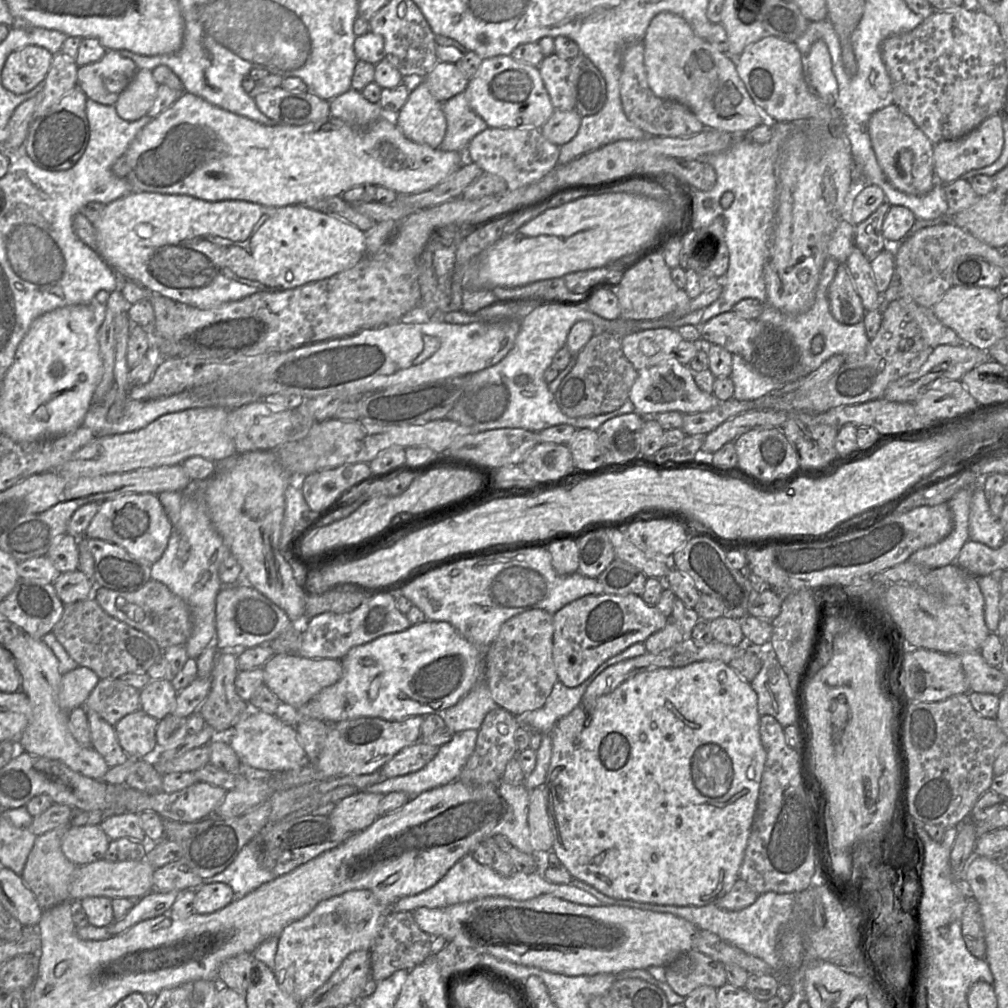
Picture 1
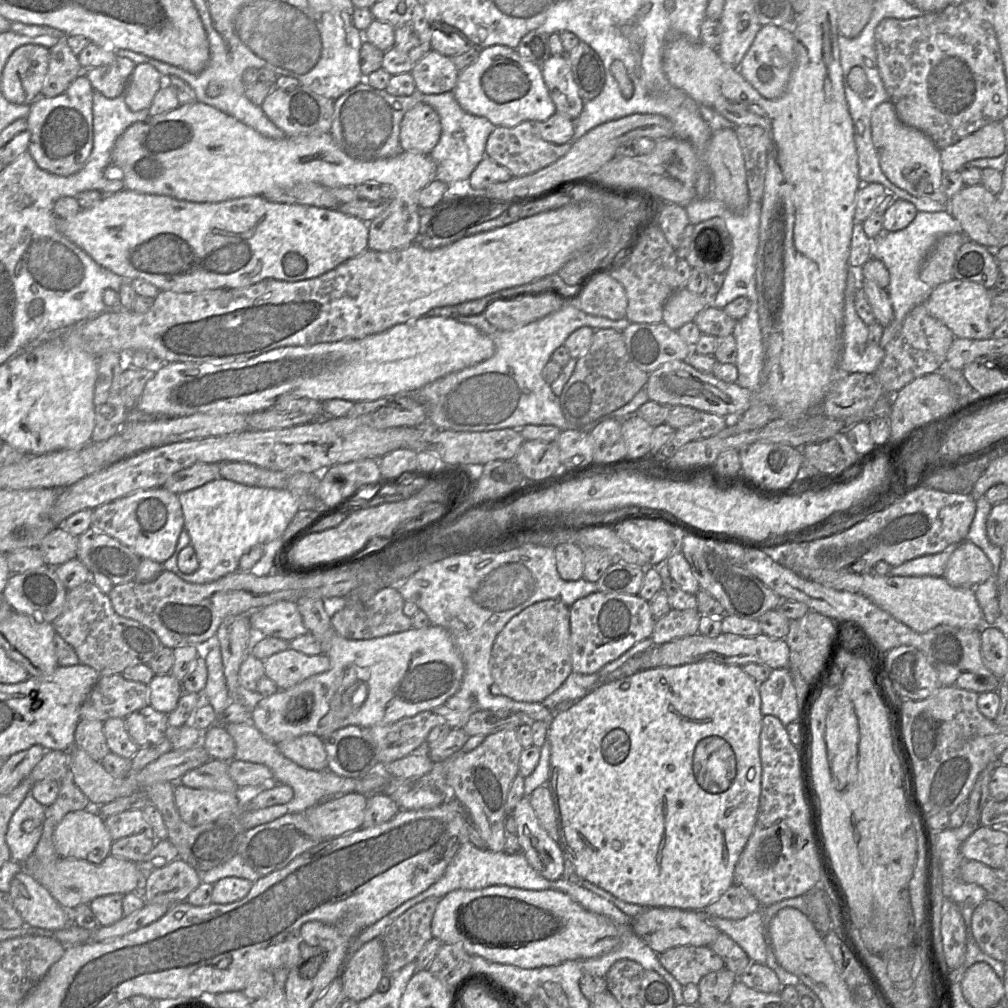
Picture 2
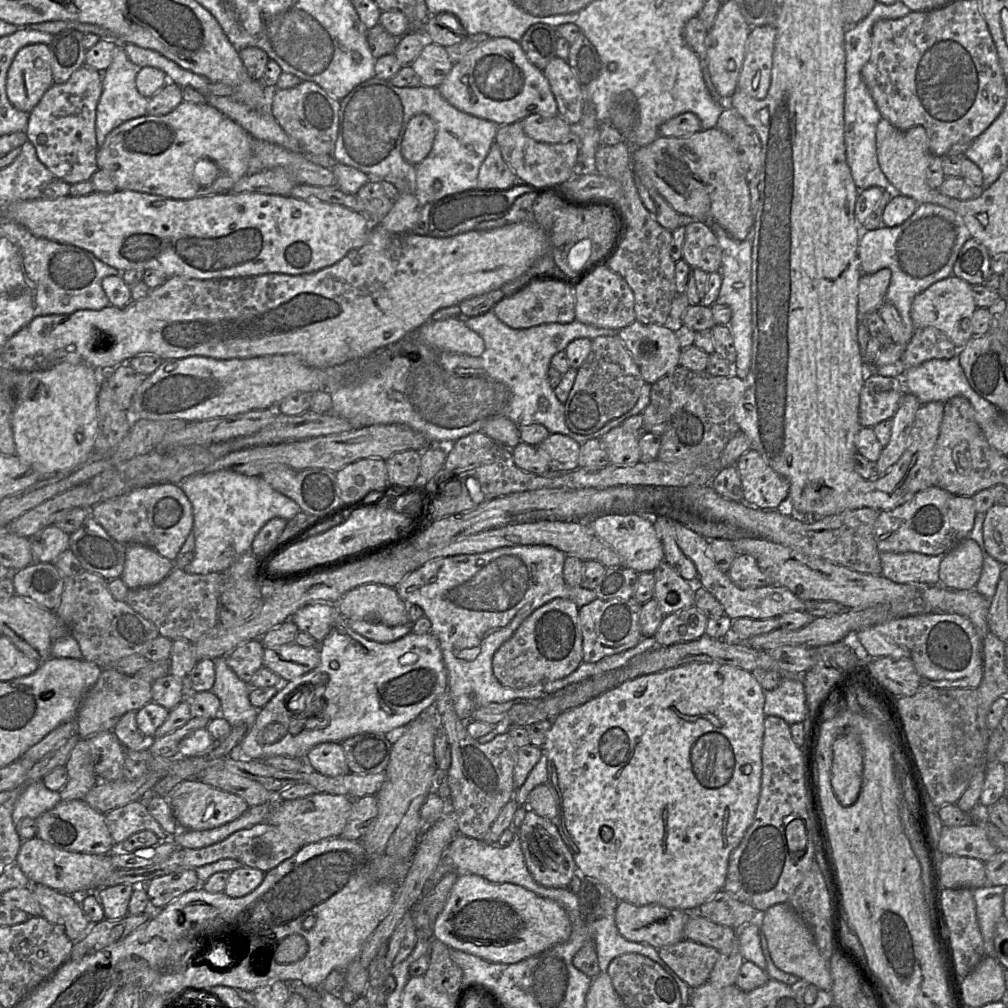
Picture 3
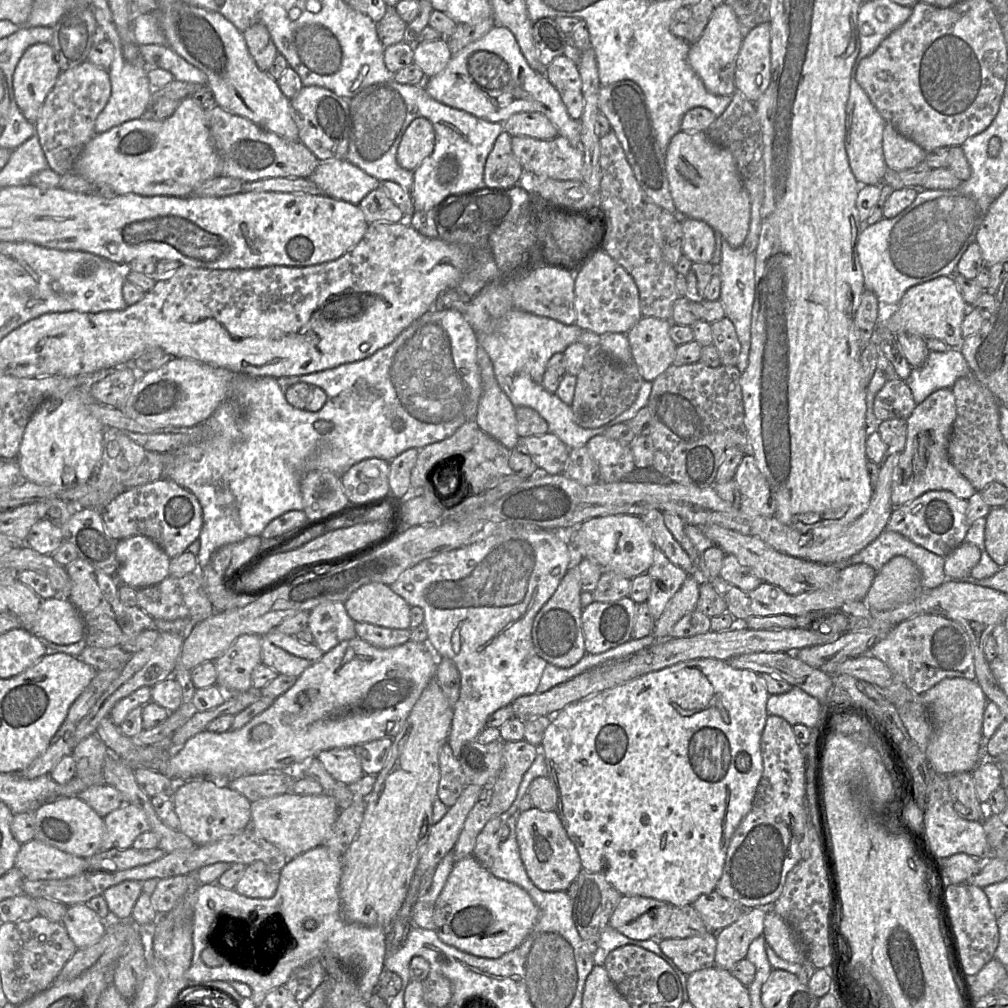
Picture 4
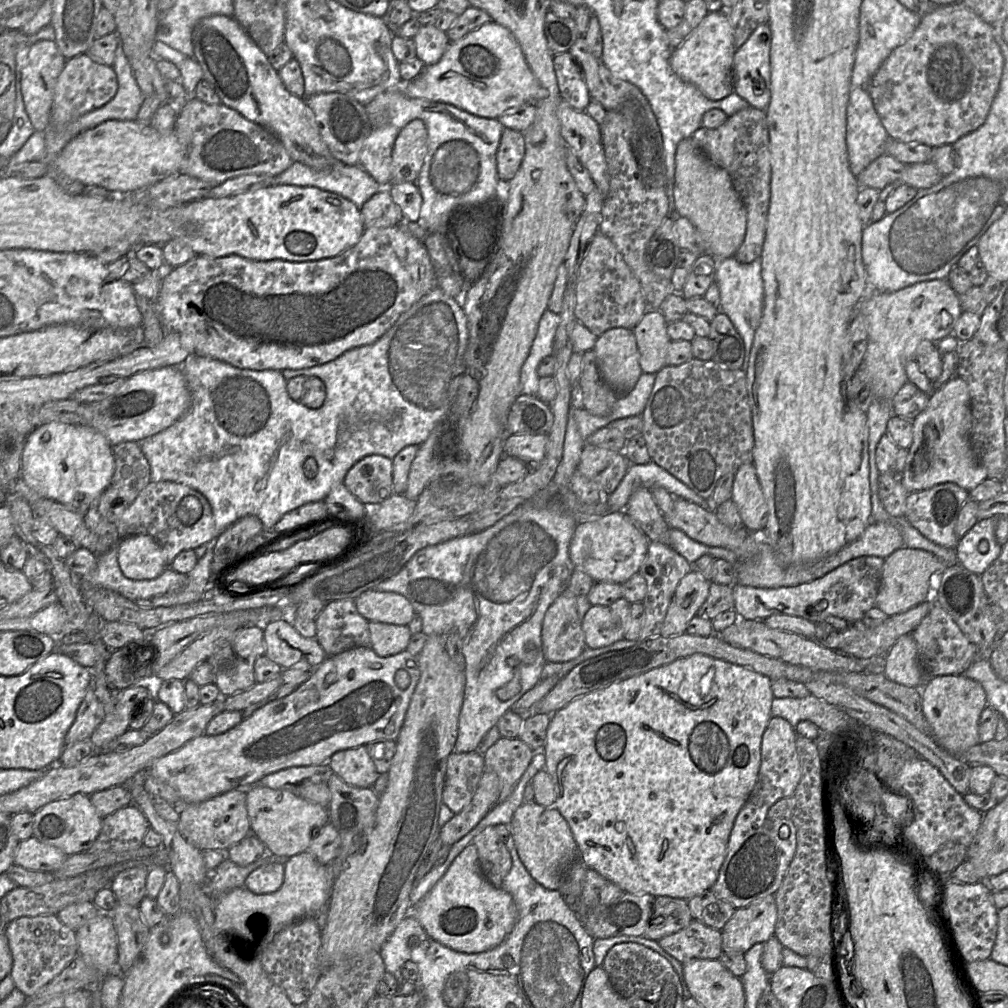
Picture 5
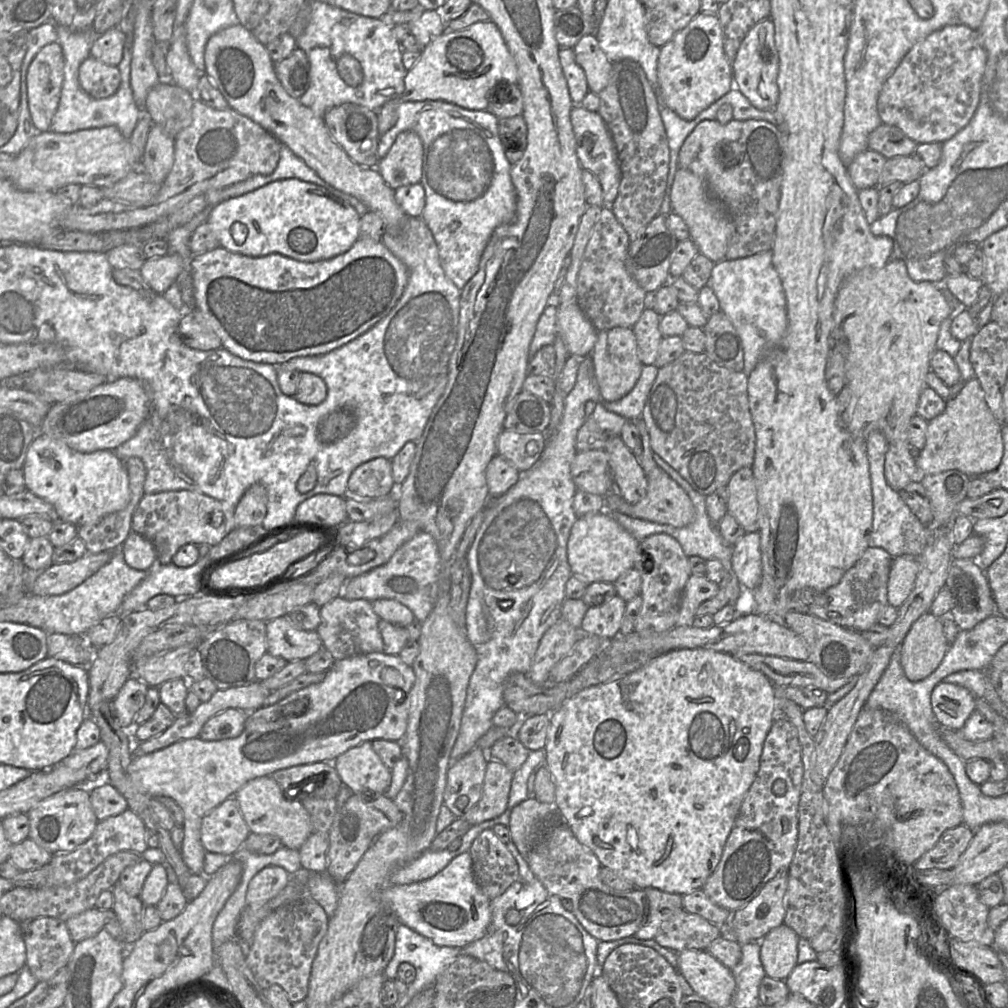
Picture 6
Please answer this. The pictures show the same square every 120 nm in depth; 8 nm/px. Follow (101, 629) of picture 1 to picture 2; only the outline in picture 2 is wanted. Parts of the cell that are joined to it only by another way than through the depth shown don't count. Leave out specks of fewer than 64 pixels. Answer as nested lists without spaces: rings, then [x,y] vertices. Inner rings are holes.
[[[92,580],[67,590],[62,612],[51,624],[55,633],[73,648],[80,664],[92,667],[100,676],[122,674],[128,667],[148,664],[162,648],[152,630],[118,615],[108,595],[102,593]]]

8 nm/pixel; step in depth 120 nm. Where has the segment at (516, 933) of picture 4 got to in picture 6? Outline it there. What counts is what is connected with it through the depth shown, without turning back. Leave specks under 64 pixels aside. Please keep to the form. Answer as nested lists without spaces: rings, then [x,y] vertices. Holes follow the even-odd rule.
[[[469,851],[456,856],[430,879],[412,884],[390,884],[383,891],[383,900],[393,908],[400,923],[431,939],[438,946],[464,947],[484,937],[491,923],[491,899],[481,891],[474,878]]]

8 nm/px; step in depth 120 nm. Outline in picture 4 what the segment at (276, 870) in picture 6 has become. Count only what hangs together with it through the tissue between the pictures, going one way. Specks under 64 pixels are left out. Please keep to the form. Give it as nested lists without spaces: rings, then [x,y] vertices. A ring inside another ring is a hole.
[[[262,861],[249,864],[235,886],[235,890],[246,897],[268,899],[275,895],[280,871],[271,871]]]

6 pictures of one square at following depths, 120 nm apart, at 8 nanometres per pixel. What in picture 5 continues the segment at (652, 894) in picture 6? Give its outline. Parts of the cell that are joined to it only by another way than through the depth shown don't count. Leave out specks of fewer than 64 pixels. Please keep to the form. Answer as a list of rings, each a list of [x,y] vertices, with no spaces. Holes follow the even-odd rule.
[[[659,896],[654,899],[652,918],[643,937],[659,941],[686,928],[693,920],[687,900]]]

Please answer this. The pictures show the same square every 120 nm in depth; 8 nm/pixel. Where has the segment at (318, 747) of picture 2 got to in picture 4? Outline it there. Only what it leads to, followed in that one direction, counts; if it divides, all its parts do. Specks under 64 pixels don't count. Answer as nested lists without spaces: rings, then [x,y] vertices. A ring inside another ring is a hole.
[[[352,747],[324,750],[316,758],[334,779],[344,784],[352,784],[365,775]]]

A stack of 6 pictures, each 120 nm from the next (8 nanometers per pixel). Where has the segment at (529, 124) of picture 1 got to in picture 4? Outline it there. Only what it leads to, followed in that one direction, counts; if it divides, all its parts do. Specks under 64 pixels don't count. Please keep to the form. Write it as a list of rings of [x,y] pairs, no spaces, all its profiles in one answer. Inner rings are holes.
[[[500,24],[452,55],[446,68],[426,78],[422,86],[433,99],[490,122],[504,122],[519,112],[540,112],[554,124],[559,136],[581,149],[580,121],[570,117],[547,76],[529,66],[513,33]]]

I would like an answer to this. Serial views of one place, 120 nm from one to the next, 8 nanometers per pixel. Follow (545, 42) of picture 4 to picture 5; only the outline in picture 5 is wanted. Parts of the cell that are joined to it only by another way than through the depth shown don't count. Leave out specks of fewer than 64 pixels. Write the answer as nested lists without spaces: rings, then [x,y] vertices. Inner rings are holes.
[[[551,11],[545,16],[544,32],[553,55],[569,51],[580,37],[575,19],[561,18]]]

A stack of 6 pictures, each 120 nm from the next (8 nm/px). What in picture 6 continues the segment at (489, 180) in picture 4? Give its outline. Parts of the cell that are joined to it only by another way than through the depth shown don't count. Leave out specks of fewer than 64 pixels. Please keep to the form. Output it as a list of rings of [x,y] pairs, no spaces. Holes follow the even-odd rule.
[[[523,115],[499,119],[499,135],[505,155],[513,166],[518,162],[527,147],[527,125]]]

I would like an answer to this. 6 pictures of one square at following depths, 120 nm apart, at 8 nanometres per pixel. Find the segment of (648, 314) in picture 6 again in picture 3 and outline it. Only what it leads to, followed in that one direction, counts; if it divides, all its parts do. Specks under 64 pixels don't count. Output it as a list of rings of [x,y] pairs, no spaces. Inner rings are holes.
[[[635,320],[630,325],[620,329],[617,336],[623,342],[646,383],[655,383],[680,365],[679,358],[682,348],[669,324],[644,324]]]

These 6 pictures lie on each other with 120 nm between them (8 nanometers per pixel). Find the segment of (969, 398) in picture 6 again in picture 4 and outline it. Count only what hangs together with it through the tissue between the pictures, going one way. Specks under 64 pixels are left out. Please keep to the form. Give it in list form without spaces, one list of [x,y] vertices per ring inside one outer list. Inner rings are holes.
[[[941,388],[916,405],[906,420],[905,449],[893,469],[891,492],[893,507],[909,503],[930,490],[947,490],[965,500],[976,492],[970,481],[955,468],[948,455],[947,448],[956,415],[955,396],[951,388]]]

